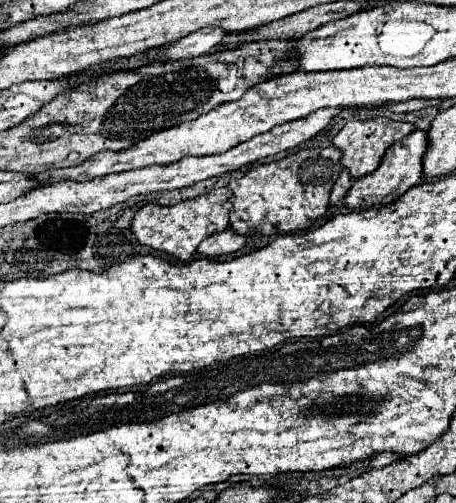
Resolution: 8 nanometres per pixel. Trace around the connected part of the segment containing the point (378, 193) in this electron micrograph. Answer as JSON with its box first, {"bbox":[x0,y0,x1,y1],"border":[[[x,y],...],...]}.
{"bbox":[344,130,428,210],"border":[[[414,130],[410,136],[406,136],[404,140],[392,144],[386,154],[382,164],[378,166],[376,172],[358,178],[352,188],[348,190],[344,204],[350,210],[356,208],[366,208],[366,206],[382,206],[382,204],[390,204],[396,202],[396,198],[400,198],[406,190],[410,190],[412,186],[422,182],[422,154],[426,152],[428,146],[428,134],[422,130]]]}

